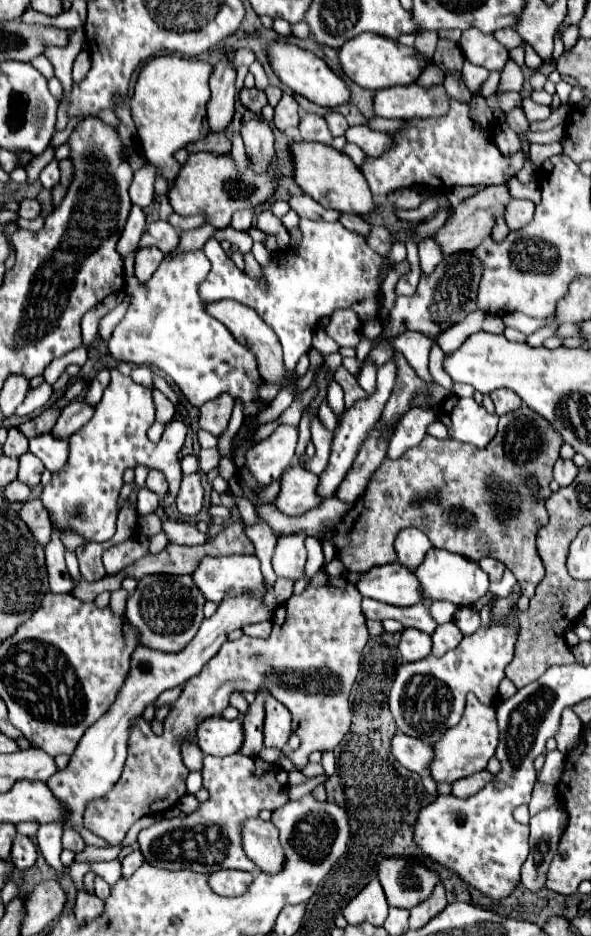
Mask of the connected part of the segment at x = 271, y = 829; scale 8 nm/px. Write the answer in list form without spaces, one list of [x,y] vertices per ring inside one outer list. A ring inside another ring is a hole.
[[[248,819],[244,823],[242,843],[246,855],[260,867],[260,871],[268,871],[270,875],[274,875],[284,865],[284,849],[280,847],[274,823]]]

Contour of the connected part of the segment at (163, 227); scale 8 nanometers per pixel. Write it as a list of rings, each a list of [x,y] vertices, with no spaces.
[[[154,221],[154,223],[150,223],[150,227],[144,231],[144,235],[140,239],[140,247],[156,245],[164,253],[176,249],[178,243],[180,243],[180,231],[174,229],[168,221]]]

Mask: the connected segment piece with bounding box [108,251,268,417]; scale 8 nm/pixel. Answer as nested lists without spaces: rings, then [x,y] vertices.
[[[196,251],[196,253],[178,255],[178,257],[166,257],[156,269],[156,273],[152,275],[152,279],[144,285],[138,285],[138,289],[136,289],[136,277],[128,279],[126,293],[130,295],[130,305],[124,319],[114,327],[112,337],[108,341],[108,349],[110,349],[110,355],[120,361],[126,361],[132,365],[154,365],[162,369],[180,387],[184,397],[196,407],[214,399],[220,393],[230,393],[232,397],[242,399],[246,417],[254,417],[268,407],[268,403],[262,401],[256,393],[256,383],[260,379],[256,369],[256,357],[246,347],[236,343],[236,339],[220,321],[204,313],[204,303],[198,297],[198,283],[204,281],[208,271],[210,271],[210,263],[206,255],[202,251]]]

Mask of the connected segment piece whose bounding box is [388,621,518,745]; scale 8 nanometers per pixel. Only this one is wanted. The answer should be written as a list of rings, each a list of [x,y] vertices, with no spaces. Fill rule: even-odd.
[[[492,621],[486,629],[480,627],[474,635],[464,637],[460,645],[444,657],[428,655],[420,661],[402,663],[388,697],[398,729],[404,735],[412,735],[434,745],[460,721],[468,693],[476,693],[482,703],[492,705],[498,695],[498,685],[504,679],[504,669],[514,659],[516,641],[518,629],[514,625]]]

